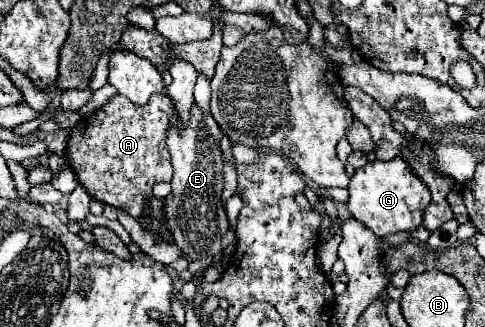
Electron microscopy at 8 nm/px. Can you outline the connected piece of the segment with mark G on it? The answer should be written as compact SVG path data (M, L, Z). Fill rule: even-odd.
M396 157L388 163L368 161L364 167L356 169L356 175L348 185L350 215L362 221L378 237L388 237L398 231L414 231L422 225L422 211L430 203L428 187L410 171L408 163L402 157Z

